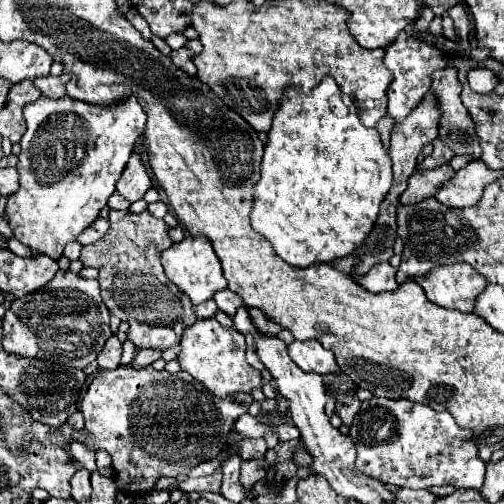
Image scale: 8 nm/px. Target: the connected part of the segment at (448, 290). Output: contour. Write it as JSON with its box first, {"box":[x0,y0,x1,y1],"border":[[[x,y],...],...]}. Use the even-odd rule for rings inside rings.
{"box":[413,263,487,311],"border":[[[455,263],[447,267],[441,265],[431,269],[423,277],[413,279],[423,287],[431,303],[457,311],[473,311],[473,301],[487,283],[467,263]]]}

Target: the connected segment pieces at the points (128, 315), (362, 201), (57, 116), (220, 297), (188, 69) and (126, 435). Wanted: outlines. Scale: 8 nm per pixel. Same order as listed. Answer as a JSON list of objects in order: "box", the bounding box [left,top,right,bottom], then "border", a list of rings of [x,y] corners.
[{"box":[79,211,197,351],"border":[[[111,211],[109,233],[93,245],[81,249],[79,261],[83,267],[99,269],[101,297],[109,313],[129,323],[127,337],[137,349],[165,351],[179,343],[181,333],[197,321],[193,303],[185,293],[167,281],[161,267],[161,251],[173,245],[169,227],[163,219],[153,217],[149,211],[133,215],[129,211]]]},{"box":[249,75,391,267],"border":[[[327,75],[315,89],[307,91],[307,95],[293,85],[283,95],[267,133],[261,177],[253,189],[249,219],[253,229],[261,233],[289,265],[307,267],[313,263],[329,263],[335,257],[351,255],[353,249],[365,241],[391,183],[391,159],[377,129],[363,127],[355,103],[343,95],[335,79]]]},{"box":[5,97,145,259],"border":[[[39,97],[39,101],[33,101],[29,105],[25,105],[23,109],[23,115],[25,115],[25,121],[27,121],[27,131],[21,139],[21,153],[19,153],[19,163],[17,163],[17,171],[19,171],[19,191],[9,195],[7,197],[7,207],[5,207],[5,215],[7,215],[7,223],[13,231],[13,235],[31,249],[33,255],[49,255],[53,259],[59,259],[63,255],[63,247],[67,245],[67,241],[75,241],[83,229],[91,227],[93,221],[99,219],[99,211],[107,205],[109,197],[115,193],[115,183],[119,181],[121,177],[121,171],[125,169],[131,153],[133,153],[133,145],[135,141],[141,137],[143,129],[145,129],[145,111],[143,107],[135,101],[135,97],[131,97],[129,101],[121,103],[121,105],[115,105],[115,107],[99,107],[99,105],[87,105],[83,101],[75,101],[71,97],[61,97],[61,99],[49,99],[49,97]]]},{"box":[213,289,243,317],"border":[[[229,289],[217,291],[217,293],[213,295],[213,299],[215,299],[217,307],[219,307],[223,313],[227,313],[229,317],[233,317],[233,315],[235,315],[235,311],[237,311],[237,307],[241,307],[241,305],[243,305],[241,297],[239,297],[237,293],[229,291]]]},{"box":[171,49,195,75],"border":[[[179,49],[179,51],[173,51],[171,53],[171,61],[173,61],[173,65],[175,67],[179,67],[179,69],[185,69],[185,73],[187,75],[195,75],[195,65],[193,65],[193,53],[191,51],[187,51],[187,49]]]},{"box":[79,367,253,495],"border":[[[117,367],[113,371],[101,369],[95,373],[79,405],[85,417],[85,429],[89,433],[89,439],[81,441],[95,451],[105,449],[111,455],[111,467],[115,471],[113,479],[121,493],[141,495],[155,489],[161,477],[187,475],[199,463],[215,459],[225,449],[235,421],[239,419],[239,415],[247,413],[251,401],[253,397],[249,393],[233,393],[221,399],[199,385],[191,385],[191,375],[185,371],[171,375],[167,371],[155,371],[153,367]]]}]

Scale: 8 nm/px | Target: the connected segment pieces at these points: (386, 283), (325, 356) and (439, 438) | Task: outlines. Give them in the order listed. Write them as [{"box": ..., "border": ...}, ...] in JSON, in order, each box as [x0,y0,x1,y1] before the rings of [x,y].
[{"box":[355,263,399,293],"border":[[[379,263],[375,265],[367,275],[355,277],[359,285],[363,285],[371,293],[381,293],[381,291],[395,291],[399,287],[395,279],[397,269],[393,269],[389,263]]]},{"box":[287,339,339,373],"border":[[[315,339],[291,341],[287,345],[287,353],[303,371],[315,371],[315,373],[337,373],[339,371],[333,353],[323,349],[323,345]]]},{"box":[349,397,485,489],"border":[[[371,397],[361,403],[349,435],[357,447],[355,467],[377,481],[429,489],[433,485],[453,485],[457,489],[479,489],[485,477],[485,463],[475,453],[471,431],[461,429],[447,411],[435,411],[407,399]]]}]

